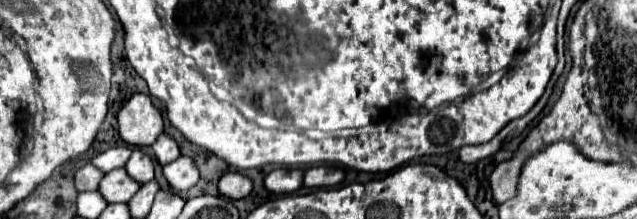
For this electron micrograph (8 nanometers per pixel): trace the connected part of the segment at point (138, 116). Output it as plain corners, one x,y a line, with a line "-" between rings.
135,93
119,111
119,135
127,145
147,147
163,133
163,119
149,95

